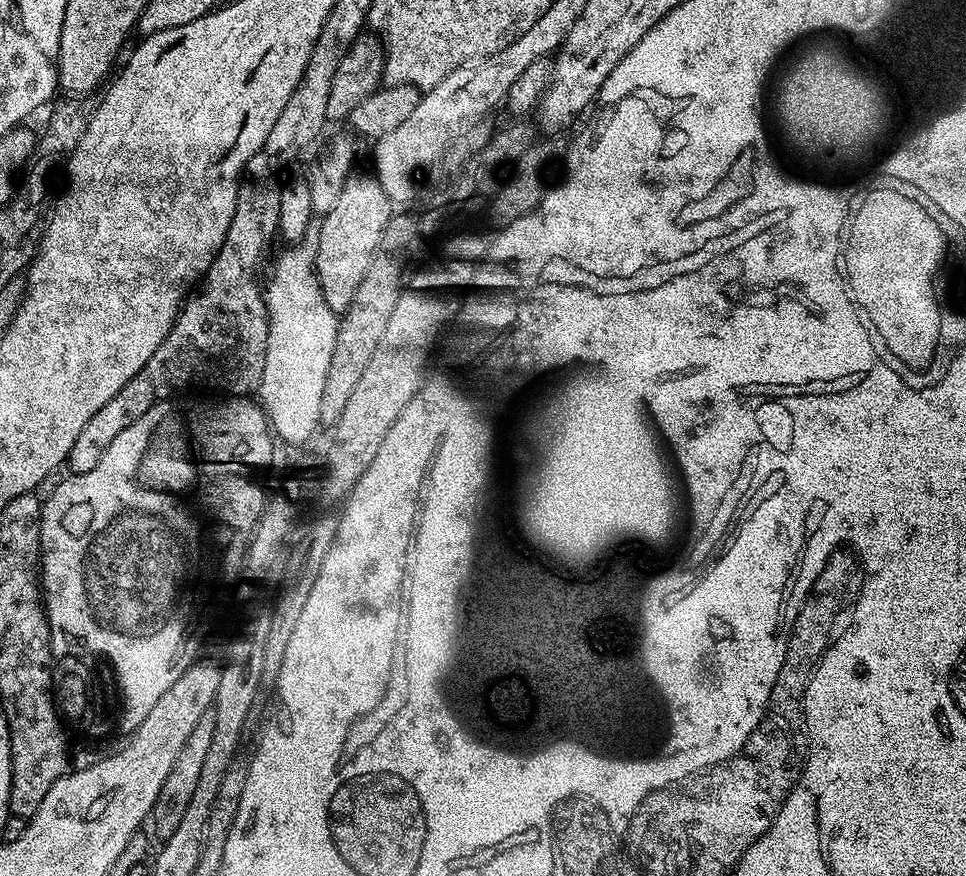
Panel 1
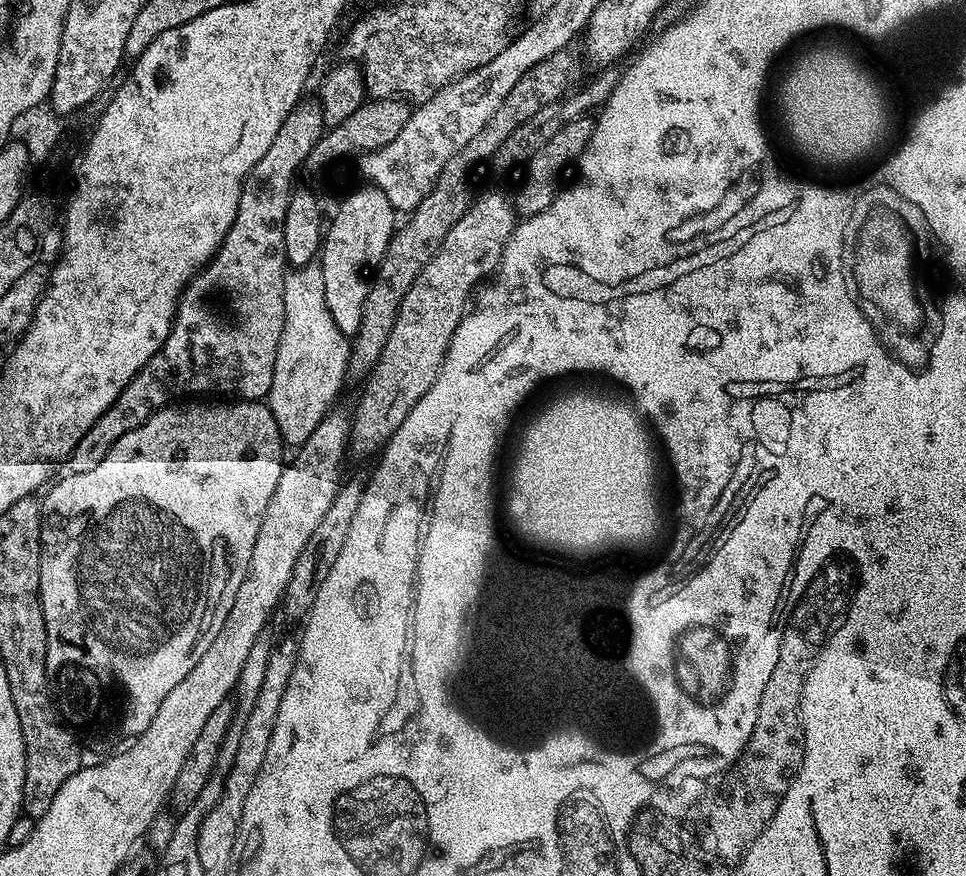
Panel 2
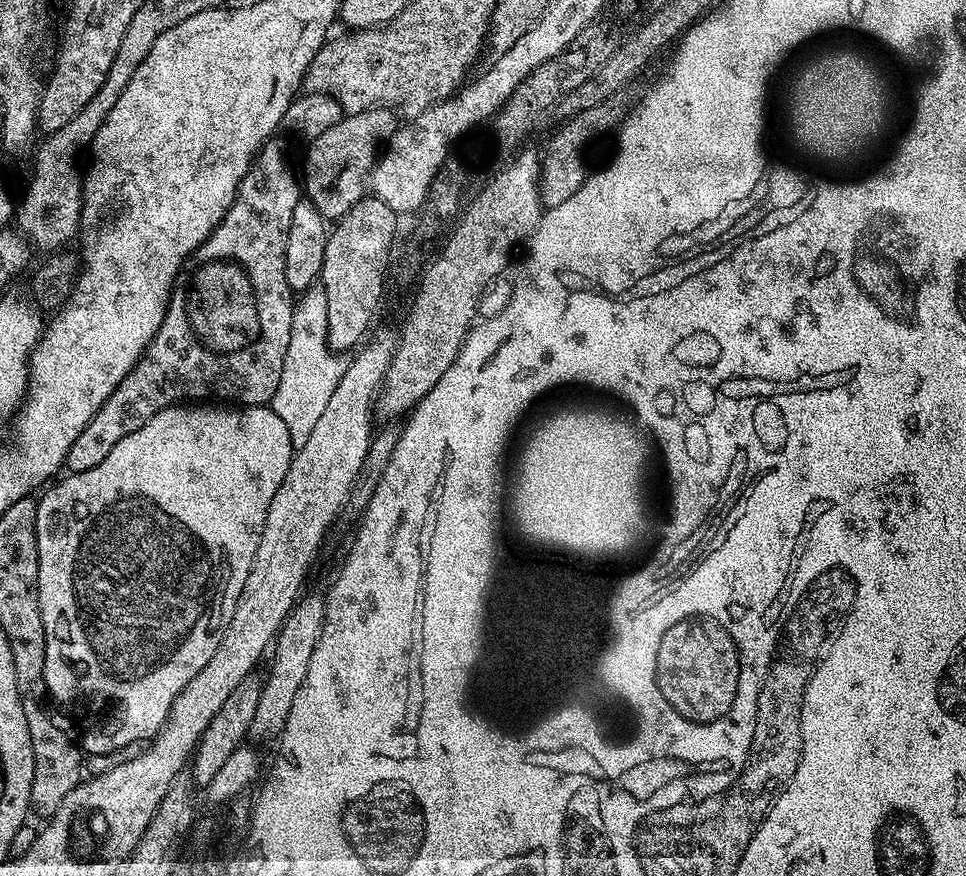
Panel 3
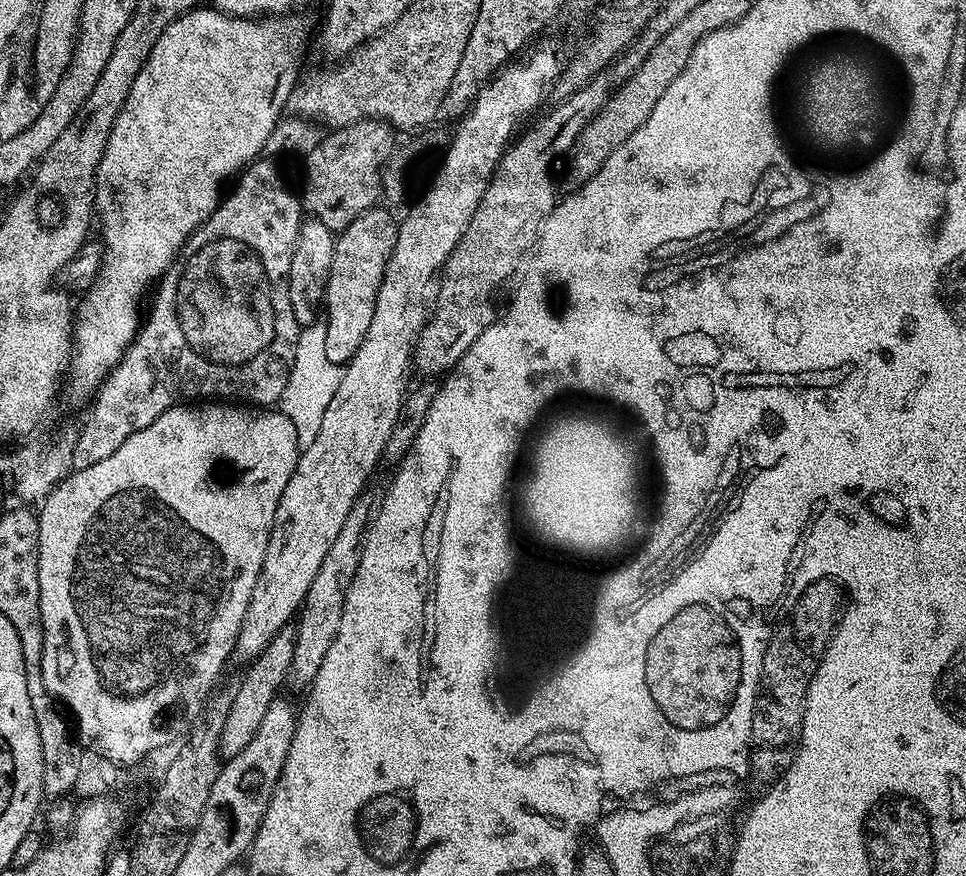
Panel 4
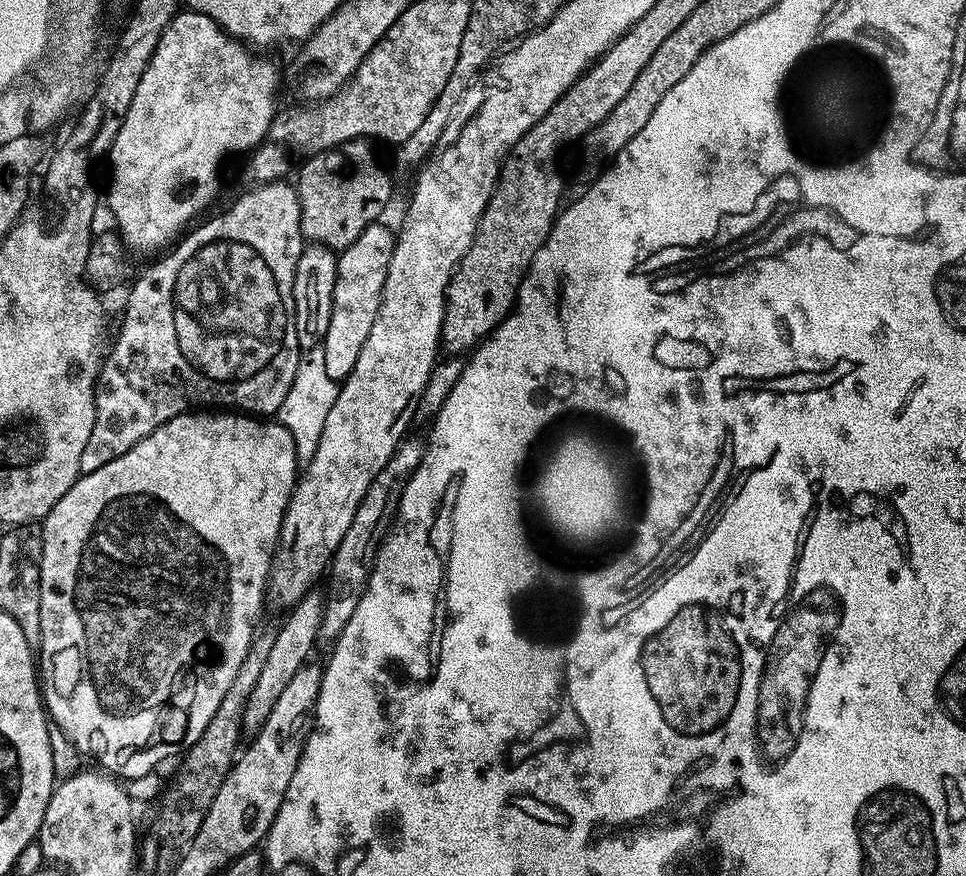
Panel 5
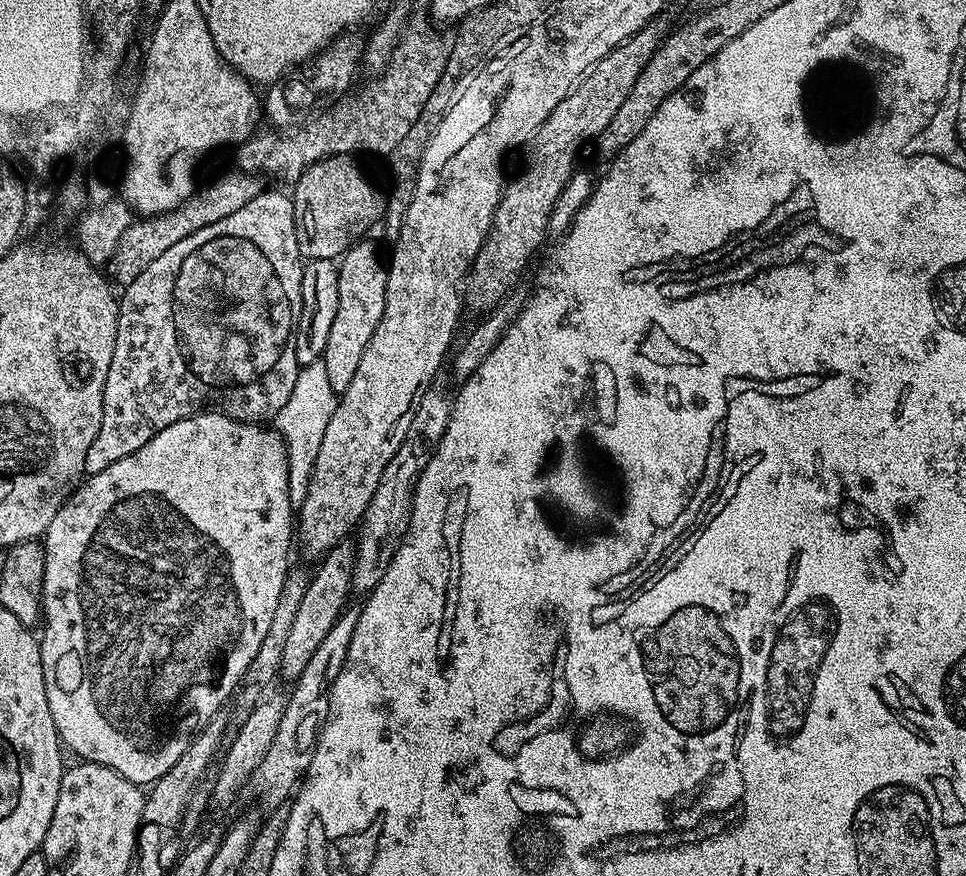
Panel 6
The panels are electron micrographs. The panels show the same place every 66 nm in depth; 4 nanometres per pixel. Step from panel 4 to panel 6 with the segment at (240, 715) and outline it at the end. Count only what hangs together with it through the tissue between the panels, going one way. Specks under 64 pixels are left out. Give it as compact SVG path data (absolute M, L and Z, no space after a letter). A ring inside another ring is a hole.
M341 542L334 545L329 552L324 553L317 563L321 564L314 568L312 581L310 586L306 586L306 595L302 597L302 603L298 606L298 615L294 617L280 662L279 675L288 679L288 682L295 682L302 674L302 670L306 670L306 662L310 662L314 650L318 650L319 644L326 639L326 633L333 628L334 622L338 622L338 618L344 613L349 603L348 596L350 597L352 592L355 557L355 547L351 543Z

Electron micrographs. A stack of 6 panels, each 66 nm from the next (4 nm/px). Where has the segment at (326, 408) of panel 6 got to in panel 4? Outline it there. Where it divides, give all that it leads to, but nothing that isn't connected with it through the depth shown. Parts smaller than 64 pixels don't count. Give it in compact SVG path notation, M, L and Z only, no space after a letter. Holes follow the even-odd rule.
M323 322L305 324L301 327L300 336L296 340L294 350L294 366L290 370L290 378L286 382L286 390L282 394L278 408L294 422L294 430L298 430L298 446L303 450L318 438L318 429L322 426L322 418L326 415L326 406L334 399L338 390L341 365L330 362L326 354L326 326Z

